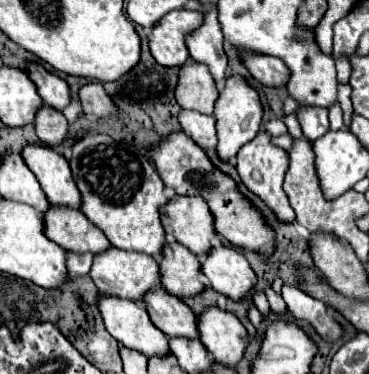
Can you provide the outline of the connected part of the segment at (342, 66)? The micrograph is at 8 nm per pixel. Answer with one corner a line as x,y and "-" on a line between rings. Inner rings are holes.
345,57
337,59
337,81
339,83
347,83
349,81
349,75
351,75
351,65

